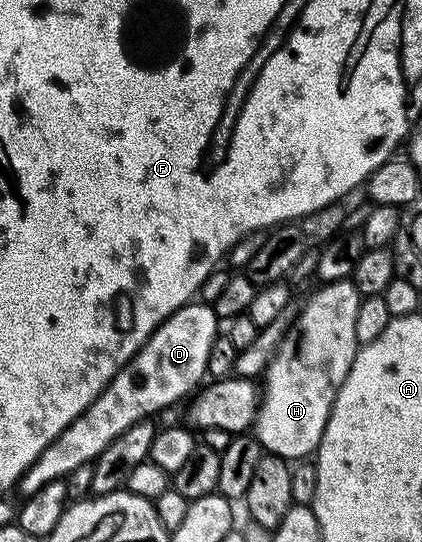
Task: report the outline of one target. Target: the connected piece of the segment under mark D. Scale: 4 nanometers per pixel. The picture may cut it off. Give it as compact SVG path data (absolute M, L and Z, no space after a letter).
M200 300L189 302L165 318L143 348L117 372L114 380L110 380L100 398L94 400L94 404L90 404L90 408L86 408L86 412L70 424L70 428L61 432L20 477L18 489L21 495L33 494L46 488L46 484L67 479L75 470L82 468L82 464L95 463L96 457L115 438L122 436L126 428L151 419L156 416L152 414L174 405L179 398L187 399L205 381L211 348L218 337L216 324L216 311L211 305L203 306Z

